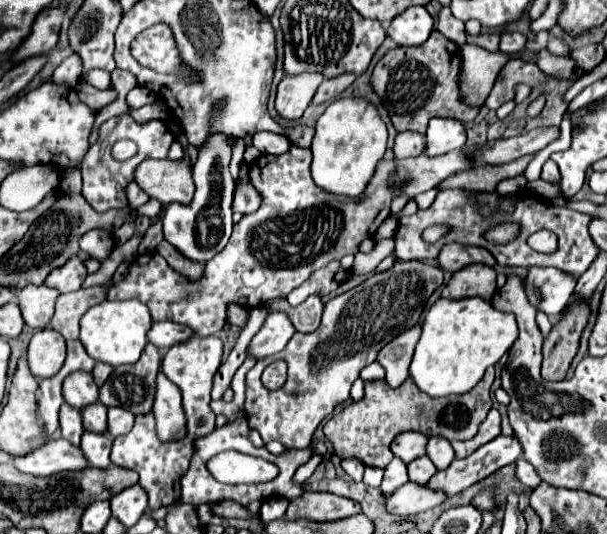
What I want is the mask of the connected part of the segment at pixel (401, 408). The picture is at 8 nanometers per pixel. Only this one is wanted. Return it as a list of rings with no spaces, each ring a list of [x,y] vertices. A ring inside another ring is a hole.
[[[489,368],[485,372],[485,378],[473,390],[469,390],[469,394],[443,398],[425,396],[425,392],[421,392],[411,378],[407,378],[399,388],[391,388],[385,380],[365,382],[363,400],[345,406],[325,424],[323,432],[325,438],[333,444],[339,458],[359,458],[365,466],[385,468],[393,458],[393,452],[389,448],[393,438],[405,430],[417,430],[425,436],[441,436],[449,442],[473,438],[479,430],[479,424],[491,410],[493,402],[489,392],[493,380],[495,368]]]

